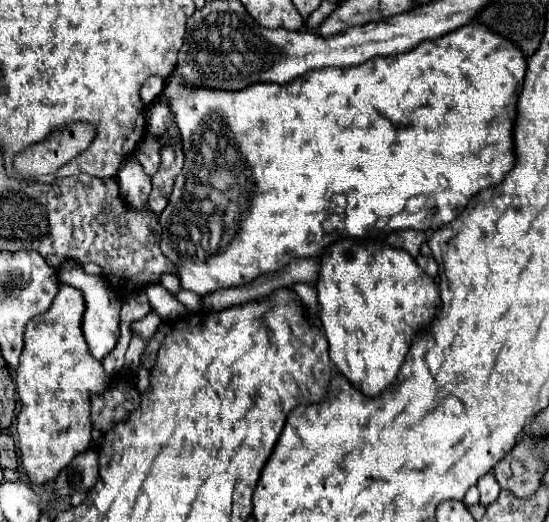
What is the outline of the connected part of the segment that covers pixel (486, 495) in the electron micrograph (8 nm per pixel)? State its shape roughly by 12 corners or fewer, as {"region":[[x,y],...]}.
{"region":[[493,472],[481,476],[477,488],[481,506],[495,502],[499,482]]}

